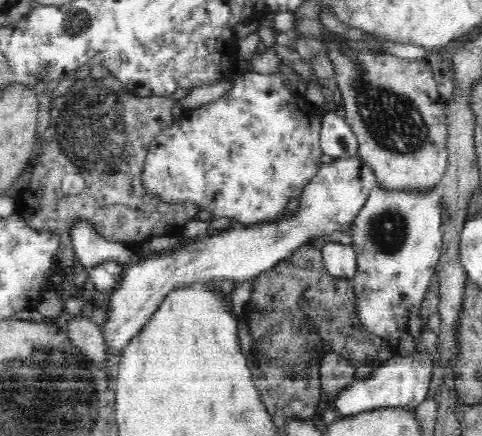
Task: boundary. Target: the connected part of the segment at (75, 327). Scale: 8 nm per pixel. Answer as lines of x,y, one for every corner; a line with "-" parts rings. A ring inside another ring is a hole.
72,316
67,318
64,328
71,343
84,358
92,360
96,368
104,371
106,368
105,344
101,340
100,327
89,317

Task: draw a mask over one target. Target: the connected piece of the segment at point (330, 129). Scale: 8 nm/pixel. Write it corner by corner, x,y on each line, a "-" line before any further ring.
327,111
321,122
320,146
323,154
333,158
358,155
358,141
347,121

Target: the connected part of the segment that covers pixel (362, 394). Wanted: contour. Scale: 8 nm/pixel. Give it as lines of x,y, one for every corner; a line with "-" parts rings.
414,353
406,357
395,356
388,359
384,366
379,367
371,376
364,377
362,380
352,381
344,390
341,390
334,398
329,400
328,405
336,409
336,414
339,417
349,417
358,414
360,411
364,412
372,410
377,407
386,406
410,406
418,408
421,402
428,398
428,390
430,390
430,382
432,382
432,369
434,366
433,357
429,353

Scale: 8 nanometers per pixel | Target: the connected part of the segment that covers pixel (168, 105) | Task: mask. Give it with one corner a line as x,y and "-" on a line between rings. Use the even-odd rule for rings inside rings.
109,75
104,80
88,76
84,79
76,79
64,96
60,96
58,100
51,100
49,111
52,120
49,121
50,126
42,133
42,154
38,158
38,164
34,166
30,190
26,188
17,192
16,199
14,199
14,213
18,213
22,223
32,230
60,234
60,246
55,258
57,267
62,270
63,274
78,265
71,233
73,228
81,223
92,225
97,234
106,240
133,247
140,246
141,243
156,237
181,235
186,224
197,217
200,206
196,202
168,203
148,193
142,178
147,152
150,143
155,140
158,133
180,120
180,114
172,114
172,108
176,104
187,111
214,102
231,89
234,77
231,75
215,85
192,89
186,97
175,100
170,97
156,96
150,92
144,96
136,95
128,90
115,75
-
68,174
78,174
84,180
84,188
82,190
62,190
62,182

